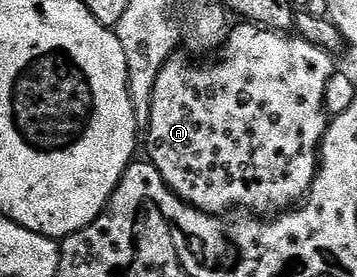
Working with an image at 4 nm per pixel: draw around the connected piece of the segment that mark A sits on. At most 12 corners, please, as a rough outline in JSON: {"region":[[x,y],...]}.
{"region":[[233,28],[158,71],[147,160],[204,213],[305,200],[337,58]]}

